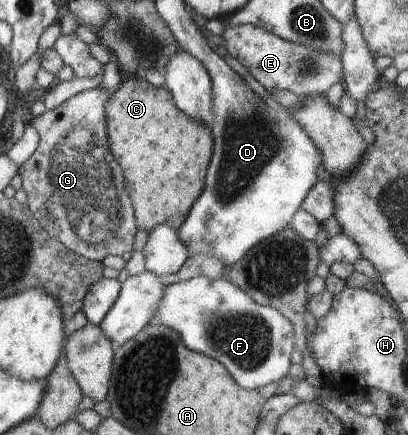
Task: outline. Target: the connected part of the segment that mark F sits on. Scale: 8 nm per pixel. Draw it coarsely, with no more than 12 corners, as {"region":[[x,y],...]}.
{"region":[[223,277],[167,286],[153,322],[256,389],[293,365],[291,321]]}

